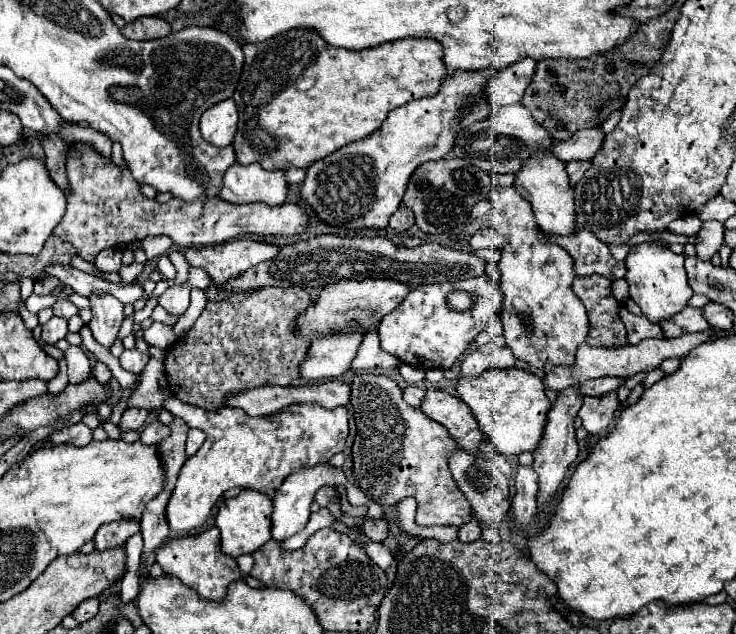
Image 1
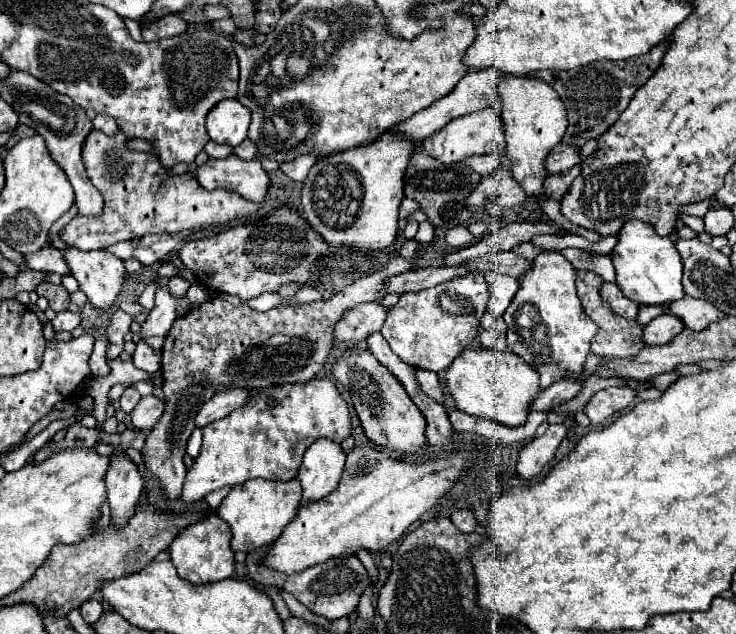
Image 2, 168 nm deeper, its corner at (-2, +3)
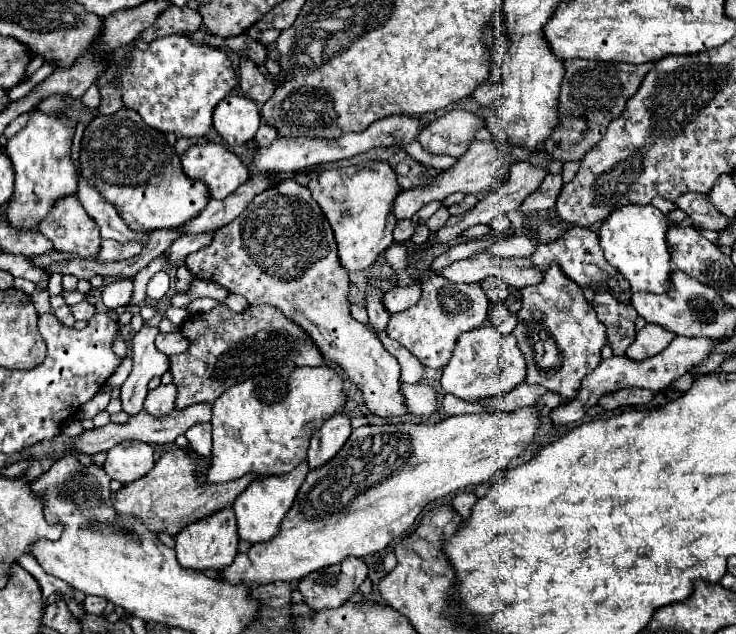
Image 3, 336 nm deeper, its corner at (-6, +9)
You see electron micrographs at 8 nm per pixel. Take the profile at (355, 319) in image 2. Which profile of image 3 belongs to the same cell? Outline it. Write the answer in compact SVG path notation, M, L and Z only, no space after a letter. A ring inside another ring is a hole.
M412 284L408 288L396 286L396 288L388 290L388 292L384 292L382 302L384 302L388 314L396 314L396 312L402 312L402 310L414 306L418 302L418 298L420 298L420 286Z

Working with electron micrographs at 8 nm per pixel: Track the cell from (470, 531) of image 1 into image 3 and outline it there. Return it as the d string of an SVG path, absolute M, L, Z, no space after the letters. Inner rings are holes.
M462 492L462 494L456 494L454 496L454 500L452 500L452 504L454 504L454 510L464 518L464 520L468 520L470 518L470 512L472 512L472 506L476 504L476 494L472 494L472 492Z

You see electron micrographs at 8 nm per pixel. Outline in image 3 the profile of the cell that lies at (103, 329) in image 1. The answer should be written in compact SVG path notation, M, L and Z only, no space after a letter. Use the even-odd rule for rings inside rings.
M76 196L56 202L54 210L40 222L38 230L54 244L56 250L78 258L98 258L102 240L99 228L84 212Z

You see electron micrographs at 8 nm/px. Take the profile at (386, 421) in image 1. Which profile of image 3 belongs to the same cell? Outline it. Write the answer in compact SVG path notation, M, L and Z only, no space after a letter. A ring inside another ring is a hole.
M284 180L254 196L248 208L234 222L216 230L210 246L204 246L202 250L190 254L186 258L186 264L196 278L216 282L228 292L244 296L248 304L276 306L296 324L300 324L312 336L314 344L322 350L324 358L338 364L344 370L346 378L360 388L364 404L374 416L394 418L408 414L406 400L400 396L400 364L392 354L386 352L374 332L366 330L364 324L350 316L346 300L348 272L342 270L332 228L318 204L312 200L306 186L298 184L296 180Z

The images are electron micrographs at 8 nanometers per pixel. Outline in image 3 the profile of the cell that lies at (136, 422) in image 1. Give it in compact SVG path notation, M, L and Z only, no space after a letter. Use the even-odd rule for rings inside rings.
M160 384L158 388L150 390L144 402L144 410L148 410L154 416L166 416L174 410L176 400L176 386L174 384Z

